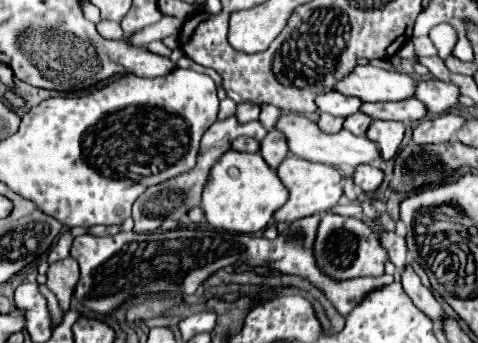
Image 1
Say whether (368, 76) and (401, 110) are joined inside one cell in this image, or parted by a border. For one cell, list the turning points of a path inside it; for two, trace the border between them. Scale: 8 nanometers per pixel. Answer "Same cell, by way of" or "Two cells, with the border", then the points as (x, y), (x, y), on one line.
Two cells, with the border (363, 102), (396, 102), (403, 101), (404, 99), (409, 99), (410, 97), (415, 96)

